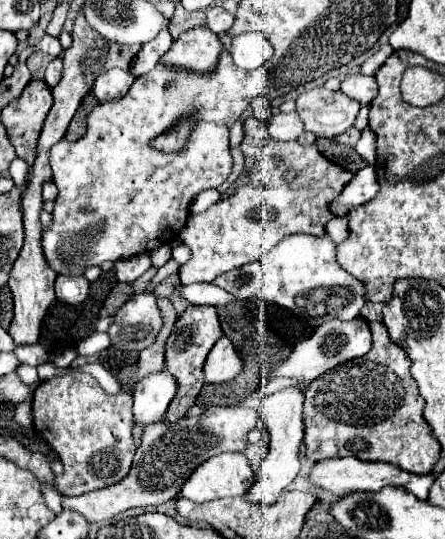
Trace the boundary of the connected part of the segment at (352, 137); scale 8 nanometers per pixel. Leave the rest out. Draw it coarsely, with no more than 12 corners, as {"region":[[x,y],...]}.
{"region":[[355,127],[337,135],[341,145],[353,145],[359,141],[361,133]]}

